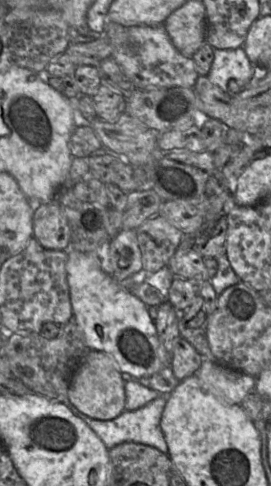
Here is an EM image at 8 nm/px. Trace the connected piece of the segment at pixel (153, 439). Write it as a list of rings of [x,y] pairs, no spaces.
[[[160,395],[143,407],[133,411],[123,411],[112,420],[96,420],[81,413],[69,400],[65,405],[80,417],[101,439],[107,449],[124,443],[135,442],[152,446],[168,455],[168,446],[160,428],[166,395]]]

